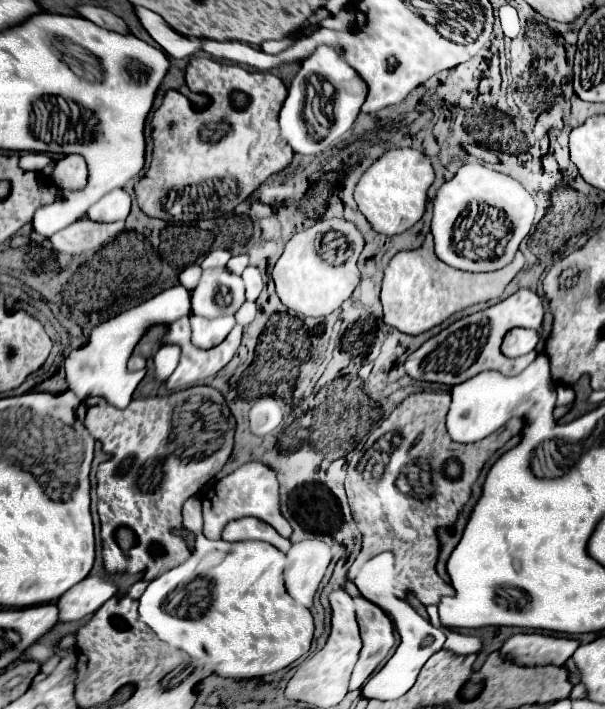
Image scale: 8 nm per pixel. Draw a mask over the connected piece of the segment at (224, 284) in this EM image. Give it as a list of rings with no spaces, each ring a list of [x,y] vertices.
[[[226,267],[206,269],[198,287],[192,291],[192,313],[206,319],[234,315],[242,303],[242,277],[230,273]]]

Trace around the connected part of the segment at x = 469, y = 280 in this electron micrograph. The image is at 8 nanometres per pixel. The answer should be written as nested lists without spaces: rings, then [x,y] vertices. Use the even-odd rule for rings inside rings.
[[[428,235],[420,249],[400,251],[386,265],[382,279],[382,293],[380,293],[380,301],[384,307],[384,323],[408,335],[424,333],[468,305],[498,299],[504,287],[522,269],[522,265],[524,265],[524,257],[522,253],[516,253],[514,261],[502,267],[500,271],[492,271],[492,273],[460,271],[442,263],[434,255],[432,235]]]

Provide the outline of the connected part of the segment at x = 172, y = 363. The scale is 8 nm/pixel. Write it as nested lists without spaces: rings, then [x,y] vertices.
[[[162,345],[162,349],[154,355],[156,363],[156,379],[166,381],[172,371],[176,369],[180,359],[180,347],[178,345]]]

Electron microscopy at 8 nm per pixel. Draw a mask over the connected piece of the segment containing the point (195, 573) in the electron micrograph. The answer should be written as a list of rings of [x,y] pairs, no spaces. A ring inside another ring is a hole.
[[[190,497],[182,508],[183,526],[187,530],[198,530],[192,557],[182,565],[162,573],[154,579],[138,601],[142,621],[152,633],[168,643],[172,649],[180,649],[192,659],[210,665],[212,673],[232,679],[252,679],[274,671],[280,671],[302,657],[312,643],[314,621],[306,607],[298,605],[284,587],[284,563],[286,555],[274,545],[264,541],[210,541],[202,535],[202,503]]]

